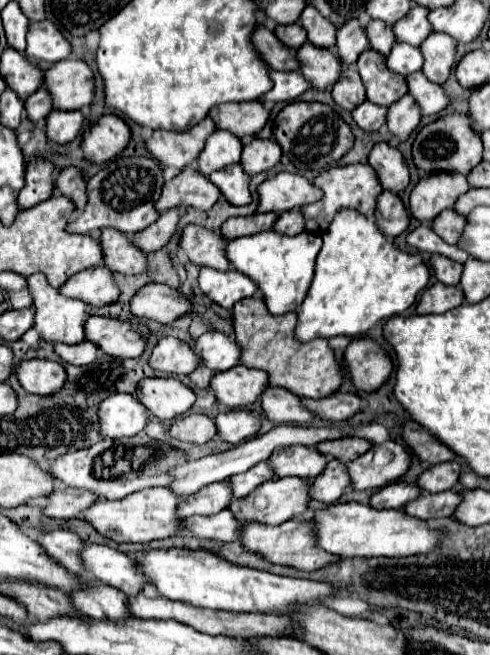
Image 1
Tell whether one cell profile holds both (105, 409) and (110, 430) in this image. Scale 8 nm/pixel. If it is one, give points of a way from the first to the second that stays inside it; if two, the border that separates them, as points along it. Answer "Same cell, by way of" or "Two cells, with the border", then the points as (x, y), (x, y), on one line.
Same cell, by way of (109, 420)

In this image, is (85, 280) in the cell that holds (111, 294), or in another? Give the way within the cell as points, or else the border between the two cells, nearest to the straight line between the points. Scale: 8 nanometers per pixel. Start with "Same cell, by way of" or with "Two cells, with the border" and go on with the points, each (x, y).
Same cell, by way of (109, 288)

